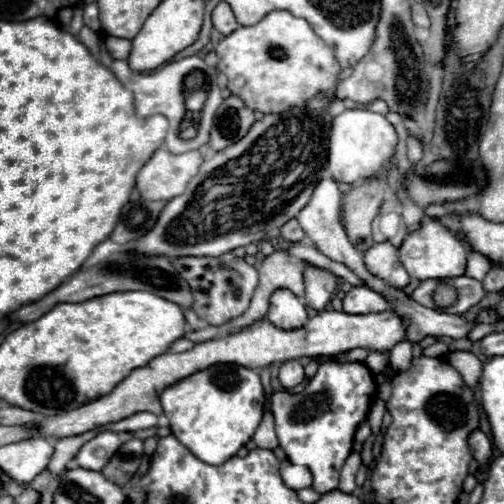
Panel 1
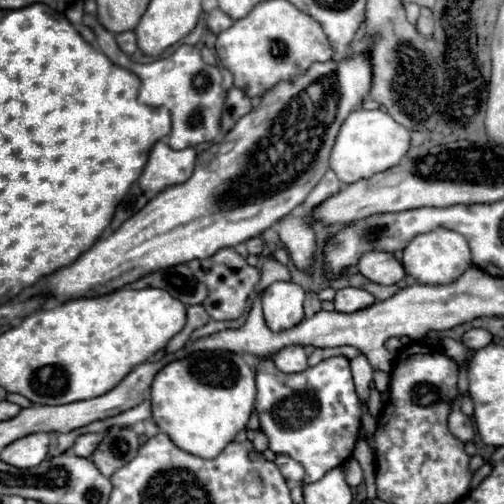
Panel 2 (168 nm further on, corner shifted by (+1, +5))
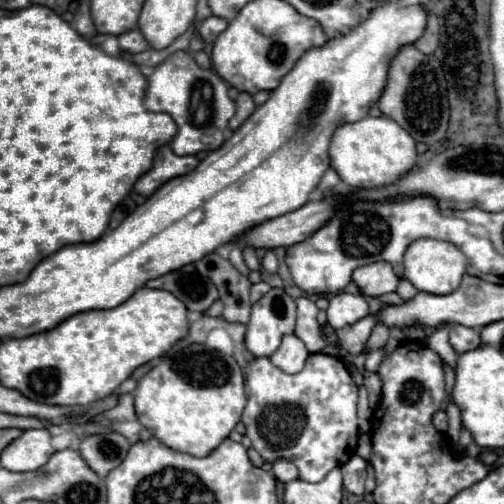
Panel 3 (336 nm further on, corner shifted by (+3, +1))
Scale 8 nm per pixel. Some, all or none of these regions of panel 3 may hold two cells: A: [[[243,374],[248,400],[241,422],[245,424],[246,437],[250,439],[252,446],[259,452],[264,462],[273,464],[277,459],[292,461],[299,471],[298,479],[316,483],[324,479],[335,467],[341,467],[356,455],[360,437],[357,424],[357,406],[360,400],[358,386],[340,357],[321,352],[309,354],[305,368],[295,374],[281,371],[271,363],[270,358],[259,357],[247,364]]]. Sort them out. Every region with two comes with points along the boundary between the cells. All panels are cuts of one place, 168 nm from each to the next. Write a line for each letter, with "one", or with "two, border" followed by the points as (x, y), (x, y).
A: one

